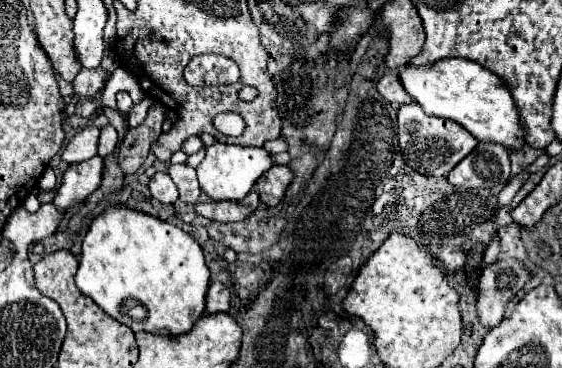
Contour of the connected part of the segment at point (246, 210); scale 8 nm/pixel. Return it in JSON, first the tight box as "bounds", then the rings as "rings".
{"bounds":[195,191,259,223],"rings":[[[251,191],[241,201],[199,203],[195,207],[195,211],[201,217],[209,217],[209,219],[221,221],[221,223],[231,223],[231,221],[241,221],[241,219],[249,217],[249,213],[253,213],[257,209],[257,205],[259,205],[259,195],[257,195],[257,191]]]}

